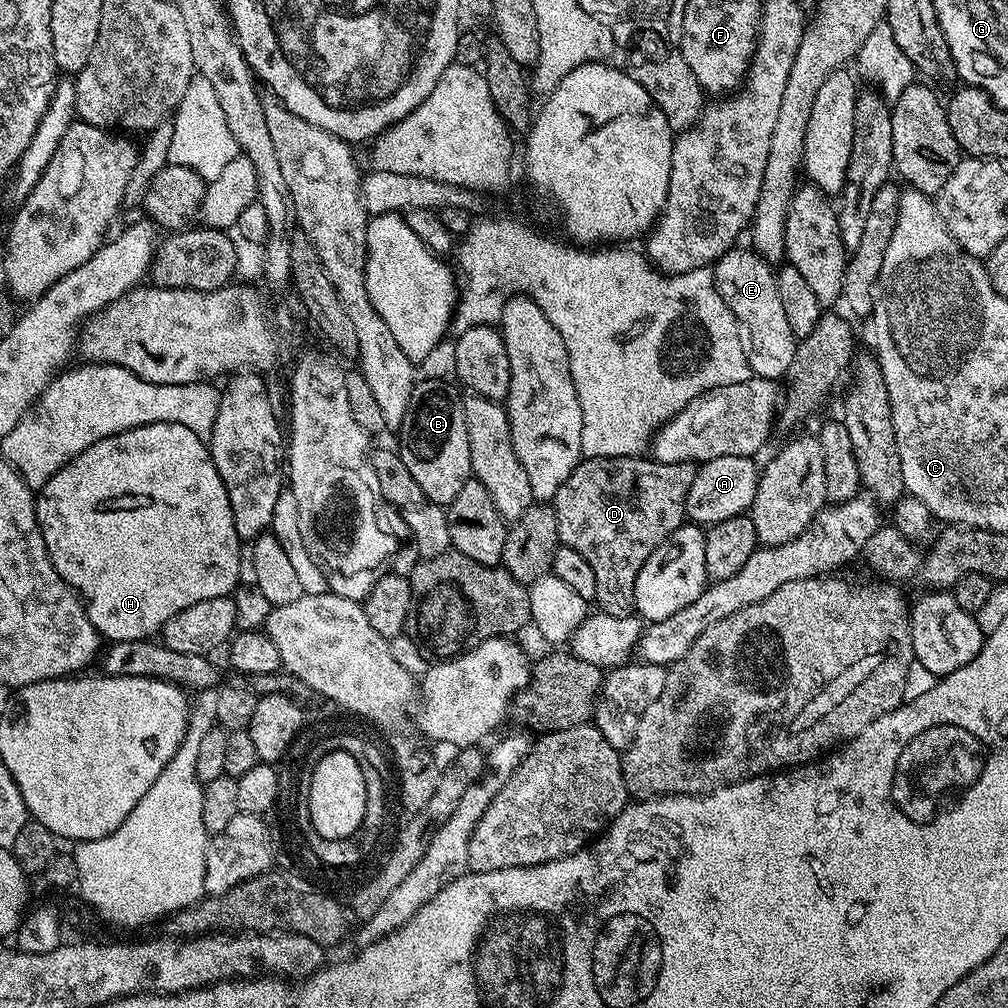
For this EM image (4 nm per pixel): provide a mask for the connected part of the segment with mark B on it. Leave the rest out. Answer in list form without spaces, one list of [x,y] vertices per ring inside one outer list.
[[[424,379],[416,383],[398,435],[398,451],[402,462],[406,462],[410,475],[416,479],[418,486],[422,486],[427,503],[447,506],[457,496],[458,490],[462,490],[462,486],[473,479],[464,405],[450,385],[440,380]]]

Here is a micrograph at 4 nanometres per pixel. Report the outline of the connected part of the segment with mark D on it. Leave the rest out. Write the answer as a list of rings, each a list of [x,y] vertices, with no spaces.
[[[643,455],[589,456],[581,459],[570,478],[558,486],[558,494],[550,503],[558,518],[560,543],[565,548],[578,550],[578,554],[590,562],[590,570],[594,570],[594,579],[598,581],[595,603],[599,611],[614,618],[633,615],[636,607],[634,582],[638,582],[638,570],[642,570],[646,558],[650,558],[650,554],[654,554],[654,550],[658,550],[658,546],[662,546],[662,542],[685,523],[684,499],[690,492],[696,470],[697,465],[692,462],[660,464]]]

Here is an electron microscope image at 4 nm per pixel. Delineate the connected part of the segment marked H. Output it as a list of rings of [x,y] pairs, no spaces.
[[[158,422],[102,438],[94,442],[94,446],[82,450],[82,454],[75,456],[66,466],[62,466],[62,470],[51,476],[46,486],[39,488],[35,497],[38,526],[42,530],[50,562],[60,577],[83,597],[86,614],[105,641],[147,640],[155,637],[165,622],[174,618],[174,614],[186,610],[186,606],[194,606],[194,602],[206,602],[206,598],[222,598],[235,593],[236,583],[240,580],[242,541],[238,530],[234,528],[234,510],[230,510],[226,486],[218,474],[218,466],[214,466],[214,458],[208,452],[207,443],[198,438],[194,430],[186,430],[186,426],[174,422]]]

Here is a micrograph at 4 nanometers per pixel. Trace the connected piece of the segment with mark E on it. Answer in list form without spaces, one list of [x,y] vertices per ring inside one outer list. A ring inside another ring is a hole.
[[[733,246],[725,256],[716,261],[716,289],[718,294],[722,294],[726,306],[736,316],[741,329],[746,333],[752,375],[760,376],[763,380],[779,381],[787,377],[790,362],[794,362],[798,337],[794,330],[790,330],[790,322],[782,307],[782,298],[778,298],[773,265],[764,260],[759,253],[747,247],[740,247]]]

